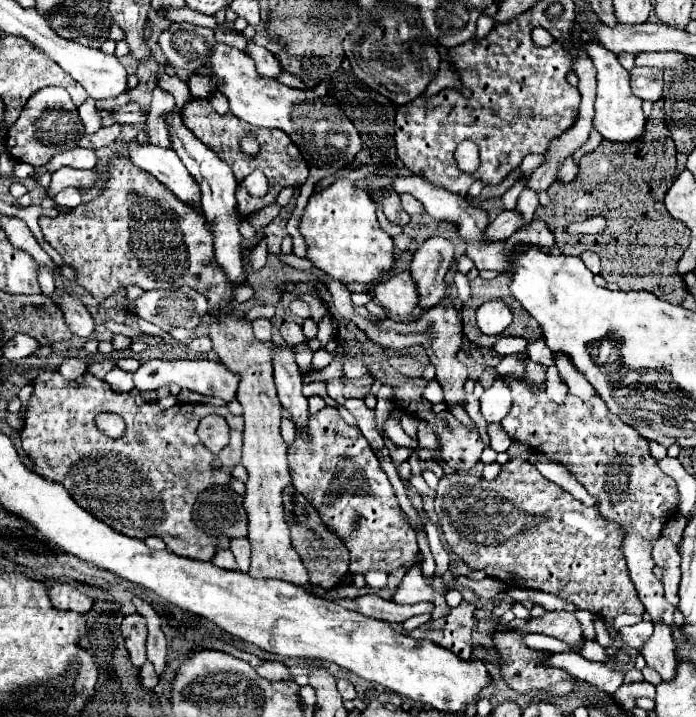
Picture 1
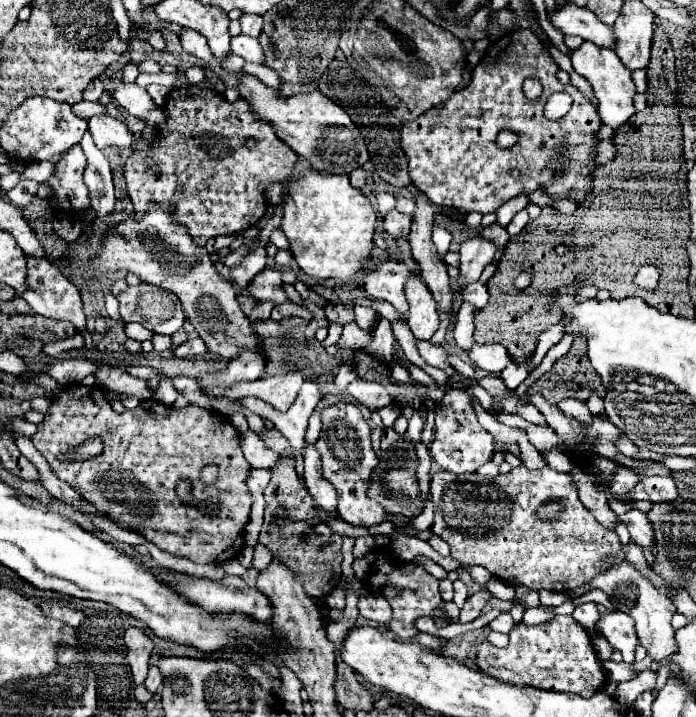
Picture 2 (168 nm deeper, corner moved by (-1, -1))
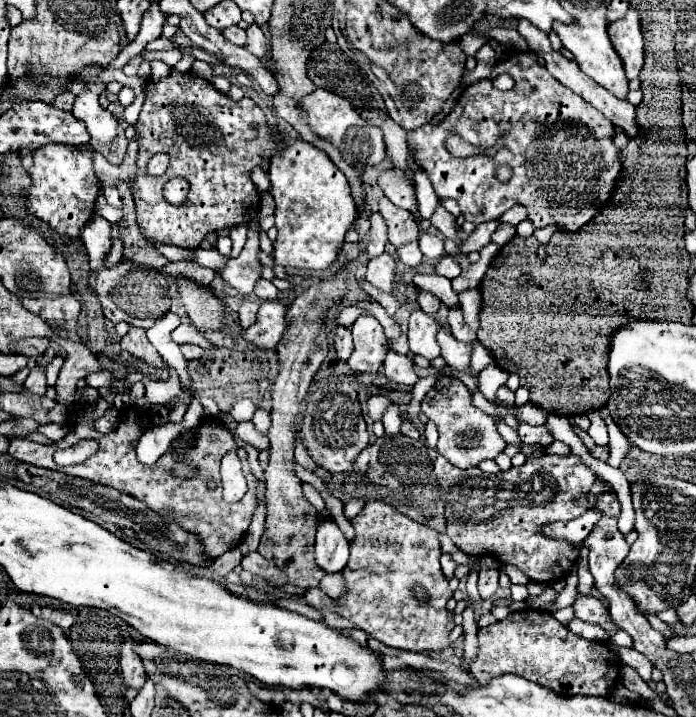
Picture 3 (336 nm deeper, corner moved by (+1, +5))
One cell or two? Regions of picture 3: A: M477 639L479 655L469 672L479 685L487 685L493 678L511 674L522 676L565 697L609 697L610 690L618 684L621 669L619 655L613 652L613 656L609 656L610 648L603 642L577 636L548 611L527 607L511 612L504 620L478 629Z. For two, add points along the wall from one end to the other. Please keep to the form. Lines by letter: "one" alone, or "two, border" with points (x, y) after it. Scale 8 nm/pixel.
A: one

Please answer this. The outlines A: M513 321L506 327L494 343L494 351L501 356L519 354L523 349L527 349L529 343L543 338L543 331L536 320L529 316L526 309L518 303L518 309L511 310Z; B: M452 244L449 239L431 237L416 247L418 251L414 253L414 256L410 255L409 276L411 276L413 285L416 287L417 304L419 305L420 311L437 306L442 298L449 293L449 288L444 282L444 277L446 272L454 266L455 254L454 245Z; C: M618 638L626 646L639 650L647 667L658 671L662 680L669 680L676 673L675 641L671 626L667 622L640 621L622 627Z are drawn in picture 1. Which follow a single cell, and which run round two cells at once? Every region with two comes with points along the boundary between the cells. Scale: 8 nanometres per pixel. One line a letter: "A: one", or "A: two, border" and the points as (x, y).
A: two, border (501, 336), (520, 336), (528, 343)
B: one
C: two, border (653, 622), (650, 636), (638, 649)

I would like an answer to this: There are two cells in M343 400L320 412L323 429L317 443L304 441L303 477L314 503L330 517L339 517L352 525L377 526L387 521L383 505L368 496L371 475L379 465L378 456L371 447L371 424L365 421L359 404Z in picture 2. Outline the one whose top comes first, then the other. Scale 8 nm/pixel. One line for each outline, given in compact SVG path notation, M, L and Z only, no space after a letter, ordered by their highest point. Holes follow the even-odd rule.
M343 400L337 405L325 408L320 412L323 429L319 440L315 443L322 460L322 474L332 484L337 493L337 516L352 525L365 527L377 526L387 521L387 513L383 505L368 496L371 475L379 465L378 456L371 447L371 424L365 421L359 404Z
M304 441L303 443L303 460L305 467L303 477L311 494L314 503L323 511L326 511L330 517L337 517L338 500L337 493L332 484L324 478L322 474L322 460L318 450L313 442Z

